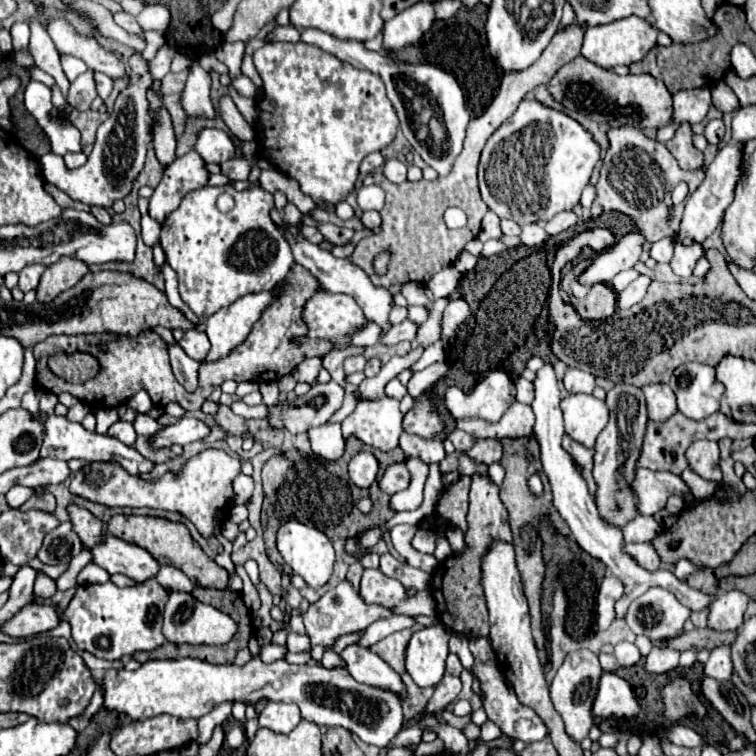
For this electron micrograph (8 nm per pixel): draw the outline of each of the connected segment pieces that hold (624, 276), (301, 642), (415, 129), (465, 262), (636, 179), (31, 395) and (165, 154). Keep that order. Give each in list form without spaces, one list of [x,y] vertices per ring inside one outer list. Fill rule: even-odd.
[[[628,270],[628,272],[620,272],[614,280],[612,280],[612,288],[616,290],[616,292],[622,292],[634,278],[636,278],[638,274],[634,272],[634,270]]]
[[[288,632],[288,642],[286,642],[286,646],[288,646],[290,652],[310,652],[310,648],[312,648],[308,636],[306,636],[306,634],[300,636],[300,634],[296,634],[296,632]]]
[[[304,28],[302,34],[300,34],[300,40],[306,42],[306,44],[314,44],[314,46],[334,54],[336,58],[352,64],[354,68],[362,68],[362,70],[378,74],[382,78],[382,82],[386,84],[388,98],[392,100],[392,104],[398,112],[398,118],[400,118],[400,128],[402,128],[404,136],[408,138],[408,142],[412,144],[412,148],[440,176],[448,176],[456,156],[462,152],[466,128],[468,128],[468,122],[470,122],[464,92],[462,92],[462,88],[458,86],[458,82],[452,74],[448,74],[442,68],[432,66],[432,64],[416,64],[416,66],[414,64],[402,64],[402,62],[398,64],[396,60],[392,60],[384,52],[366,50],[364,42],[340,40],[336,36],[328,36],[326,32],[320,32],[318,28]],[[432,114],[436,114],[436,118],[440,120],[440,126],[444,126],[444,130],[446,130],[444,152],[440,152],[440,144],[436,144],[430,138],[430,132],[428,132],[428,120],[426,118],[430,118]]]
[[[463,251],[455,262],[456,269],[461,274],[467,274],[474,270],[477,264],[477,258],[467,251]]]
[[[614,128],[608,132],[608,140],[610,148],[606,152],[606,164],[602,164],[600,170],[600,180],[596,182],[598,196],[592,206],[592,218],[600,216],[602,212],[616,210],[630,216],[634,228],[650,244],[666,236],[674,238],[682,220],[682,204],[674,206],[670,194],[678,182],[686,182],[692,194],[700,186],[700,180],[704,180],[704,172],[682,170],[664,144],[646,138],[638,128]],[[668,208],[674,208],[672,220],[668,218]]]
[[[32,388],[22,397],[21,407],[34,414],[39,413],[39,402],[41,394],[42,393],[39,389]]]
[[[162,108],[158,112],[158,126],[156,126],[156,138],[154,138],[154,152],[158,162],[166,168],[168,164],[172,164],[176,160],[176,138],[174,138],[174,130],[172,130],[172,122],[170,116],[166,112],[166,108]]]

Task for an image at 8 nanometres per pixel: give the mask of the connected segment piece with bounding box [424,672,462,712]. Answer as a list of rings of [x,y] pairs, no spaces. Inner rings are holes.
[[[446,672],[442,682],[436,686],[436,692],[434,692],[432,700],[428,702],[428,706],[424,708],[424,712],[438,712],[438,710],[446,708],[450,702],[456,700],[456,696],[460,694],[460,688],[462,688],[460,676],[452,676]]]

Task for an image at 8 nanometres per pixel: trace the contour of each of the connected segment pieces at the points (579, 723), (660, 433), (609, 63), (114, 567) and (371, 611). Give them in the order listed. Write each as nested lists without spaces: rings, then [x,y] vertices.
[[[586,648],[570,652],[564,660],[564,664],[558,668],[552,684],[550,684],[550,698],[556,708],[556,712],[562,716],[566,732],[572,740],[582,742],[588,736],[588,730],[594,724],[592,716],[592,704],[598,692],[598,682],[602,676],[602,666],[598,662],[598,656]]]
[[[682,412],[672,414],[668,420],[664,420],[660,424],[650,420],[648,426],[646,426],[646,434],[644,434],[638,466],[650,468],[650,470],[668,470],[668,472],[680,476],[688,468],[684,452],[688,450],[688,446],[694,440],[702,440],[702,438],[708,438],[708,440],[734,438],[734,420],[730,416],[724,416],[722,412],[714,412],[712,416],[708,416],[704,420],[688,420]]]
[[[628,16],[604,26],[594,26],[584,32],[584,44],[582,44],[582,56],[590,62],[602,66],[602,68],[616,68],[616,66],[630,66],[632,62],[642,60],[654,46],[656,46],[658,30],[652,22],[640,18],[640,16]]]
[[[104,536],[96,548],[90,548],[92,564],[108,570],[110,574],[126,574],[136,582],[144,582],[156,576],[160,564],[152,558],[150,552],[138,548],[136,544],[128,544],[116,536]]]
[[[342,580],[336,588],[330,588],[318,602],[310,604],[308,612],[304,614],[304,624],[306,624],[306,632],[312,640],[312,646],[316,644],[328,644],[328,640],[338,640],[344,634],[352,634],[352,632],[360,632],[366,630],[372,622],[380,620],[380,618],[388,618],[392,616],[390,610],[378,606],[378,604],[366,604],[358,590],[354,590],[354,586],[348,580]]]

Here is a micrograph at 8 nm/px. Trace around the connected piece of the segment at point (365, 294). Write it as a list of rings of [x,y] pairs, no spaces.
[[[282,230],[282,232],[284,232],[284,236],[286,236],[286,240],[288,240],[290,248],[292,248],[294,260],[296,260],[300,266],[304,266],[326,290],[330,290],[330,292],[344,292],[344,294],[354,296],[354,300],[358,302],[358,306],[364,310],[366,318],[368,318],[370,322],[376,322],[376,324],[382,328],[382,334],[388,332],[388,328],[392,328],[392,324],[390,324],[390,320],[388,320],[388,314],[390,314],[390,310],[392,310],[394,300],[392,300],[392,294],[388,292],[388,288],[376,286],[362,268],[358,268],[358,266],[352,264],[350,260],[334,258],[328,250],[322,250],[318,244],[308,242],[300,232],[298,232],[298,234],[292,234],[292,232],[288,232],[288,230]]]

